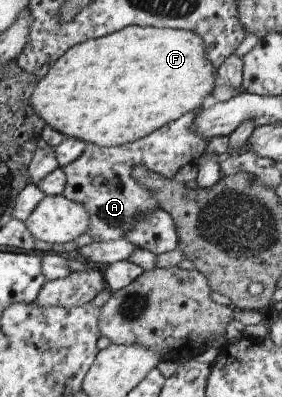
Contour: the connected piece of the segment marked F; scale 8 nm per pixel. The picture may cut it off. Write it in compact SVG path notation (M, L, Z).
M131 25L71 48L39 81L31 96L31 104L41 119L64 137L79 138L103 147L123 146L141 140L212 102L213 90L220 81L218 69L207 52L207 44L197 32Z

